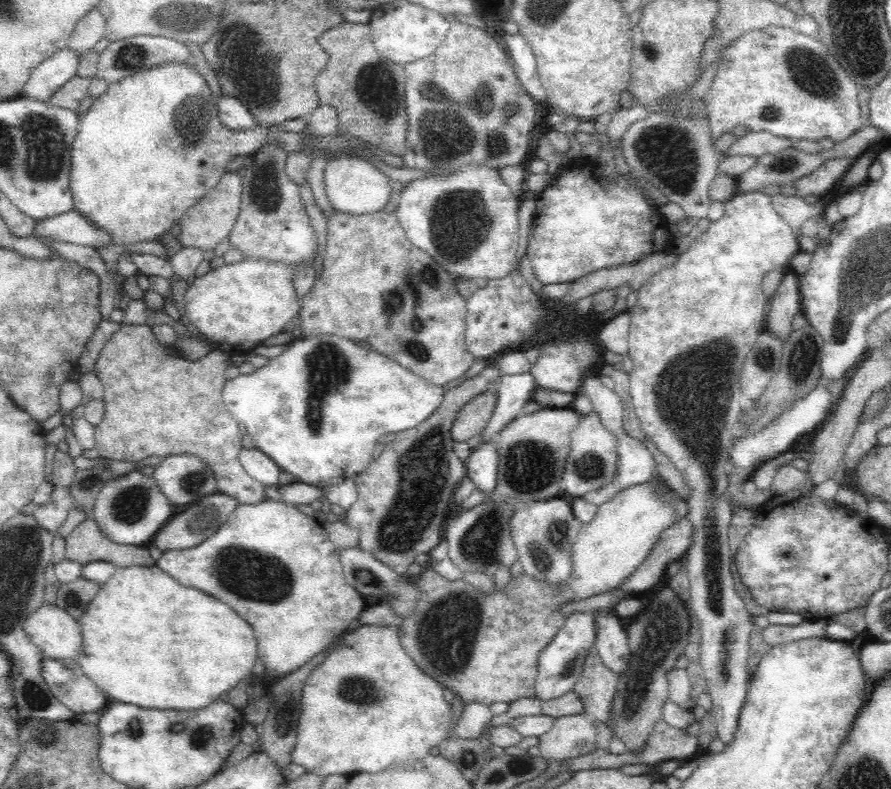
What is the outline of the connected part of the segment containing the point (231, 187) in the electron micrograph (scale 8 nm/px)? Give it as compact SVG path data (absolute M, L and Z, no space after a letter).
M226 171L218 184L207 192L193 207L182 216L179 225L181 235L175 239L183 247L198 247L202 251L214 250L222 240L226 240L232 233L234 222L240 212L242 194L242 177L237 171Z

